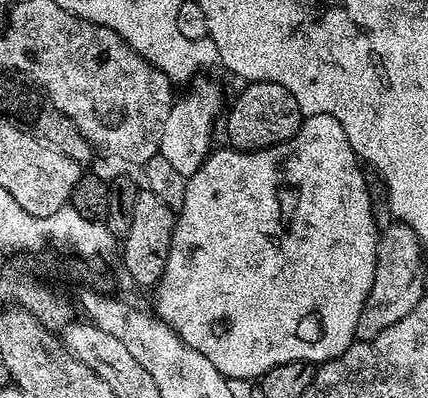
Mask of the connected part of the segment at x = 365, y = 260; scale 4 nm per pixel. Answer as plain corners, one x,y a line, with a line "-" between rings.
314,113
305,116
300,130
281,145
259,149
253,153
242,153
231,147
223,148
209,153
202,167
198,167
198,171
194,171
194,175
188,178
186,199
176,213
176,226
170,243
170,255
166,259
166,271
160,277
160,284
154,289
155,316
171,327
187,345
205,353
210,363
214,363
214,367
218,367
218,371
229,379
259,379
278,363
323,363
331,357
342,355
357,340
358,315
362,315
366,295
370,295
370,287
374,283
378,240
378,225
376,229
368,181
360,170
360,158
357,157
354,147
350,147
350,139
346,139
346,131
342,131
342,123
325,113

